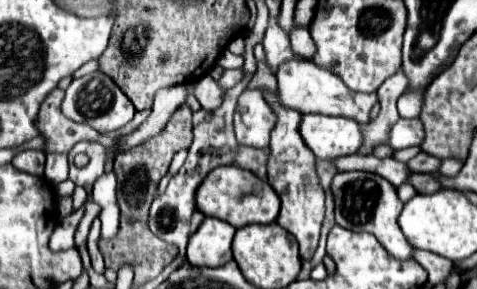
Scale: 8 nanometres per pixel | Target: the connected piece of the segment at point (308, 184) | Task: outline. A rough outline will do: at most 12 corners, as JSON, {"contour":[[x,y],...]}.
{"contour":[[264,92],[272,130],[268,184],[276,222],[310,260],[324,220],[316,156],[298,132],[302,114]]}

